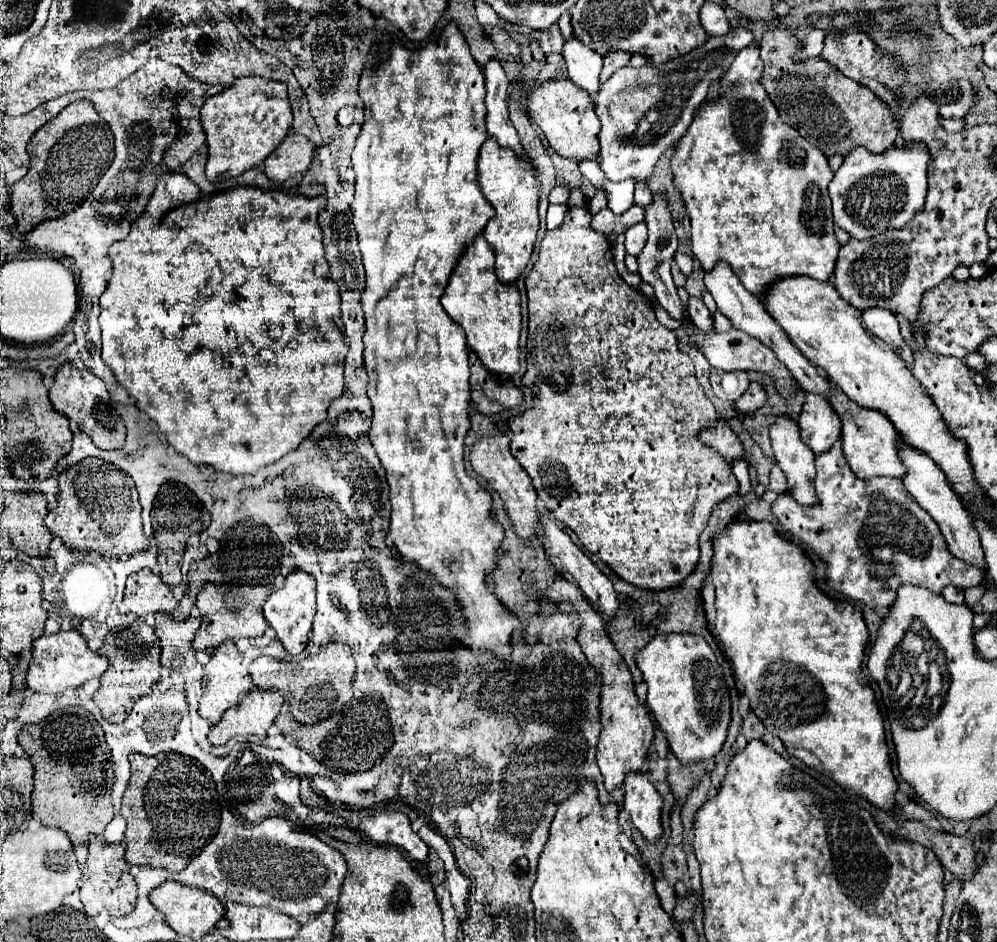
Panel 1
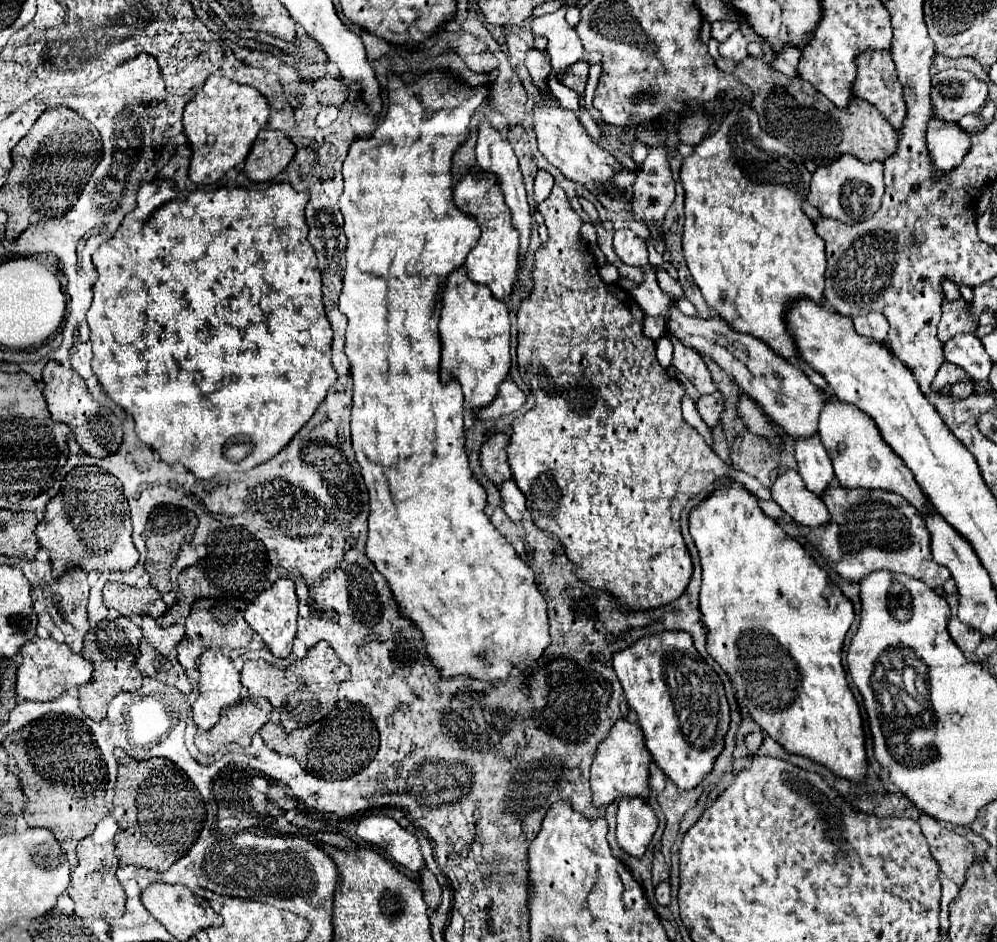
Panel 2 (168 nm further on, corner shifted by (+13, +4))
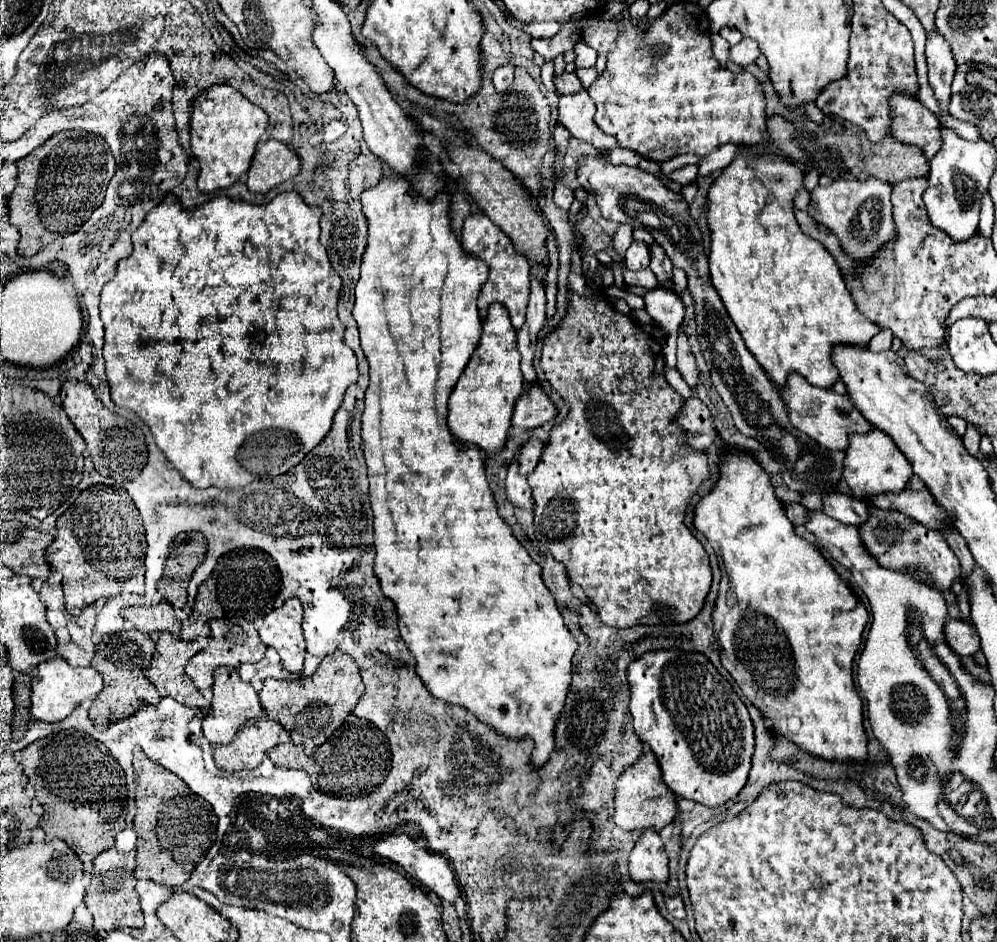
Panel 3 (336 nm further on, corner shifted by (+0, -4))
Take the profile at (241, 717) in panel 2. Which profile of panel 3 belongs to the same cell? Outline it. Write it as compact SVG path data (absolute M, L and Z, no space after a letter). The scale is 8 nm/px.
M255 719L239 727L235 735L235 755L245 755L245 765L257 767L265 753L279 743L281 723L271 719Z

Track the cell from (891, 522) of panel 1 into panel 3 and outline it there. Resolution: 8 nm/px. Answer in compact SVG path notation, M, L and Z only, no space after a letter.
M869 507L869 519L865 523L857 525L857 529L859 529L859 537L861 537L861 543L867 549L867 553L885 569L903 571L903 573L935 587L941 593L951 589L953 581L957 581L961 575L959 559L949 549L943 535L939 535L939 531L935 531L935 529L927 529L925 525L903 515L901 511Z

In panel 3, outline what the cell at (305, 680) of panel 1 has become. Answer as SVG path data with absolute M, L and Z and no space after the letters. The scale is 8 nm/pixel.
M335 651L327 657L323 657L319 669L311 677L299 677L295 681L279 681L279 679L267 678L267 665L275 664L263 658L259 662L252 663L261 676L264 676L263 688L258 694L263 716L258 719L275 719L279 721L291 735L291 741L305 747L317 747L327 741L327 737L343 725L347 715L353 711L355 703L363 695L363 681L357 663L341 653Z

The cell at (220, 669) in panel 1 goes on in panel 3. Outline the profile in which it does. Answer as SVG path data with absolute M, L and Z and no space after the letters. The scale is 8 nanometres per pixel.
M217 667L215 669L215 683L213 683L213 703L209 713L203 719L203 733L209 739L209 743L219 745L219 743L231 743L237 729L249 721L257 719L263 715L263 709L259 705L257 693L253 693L253 687L241 681L239 673L231 667Z

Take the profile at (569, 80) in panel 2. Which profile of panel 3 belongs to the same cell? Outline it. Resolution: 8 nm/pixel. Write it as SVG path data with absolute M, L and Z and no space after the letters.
M563 73L561 77L555 79L555 87L557 87L557 93L579 93L585 89L577 73Z

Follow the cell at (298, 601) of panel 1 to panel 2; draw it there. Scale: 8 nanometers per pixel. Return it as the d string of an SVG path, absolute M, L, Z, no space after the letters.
M278 579L250 603L250 619L258 619L258 633L274 657L288 657L296 635L298 599L290 579Z

